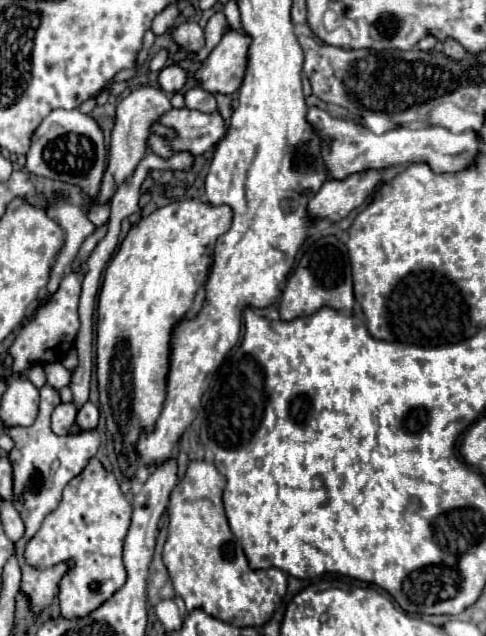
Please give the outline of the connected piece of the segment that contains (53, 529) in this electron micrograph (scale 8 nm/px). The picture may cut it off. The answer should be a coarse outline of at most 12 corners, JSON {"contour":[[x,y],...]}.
{"contour":[[96,458],[28,542],[82,618],[124,586],[130,502]]}

